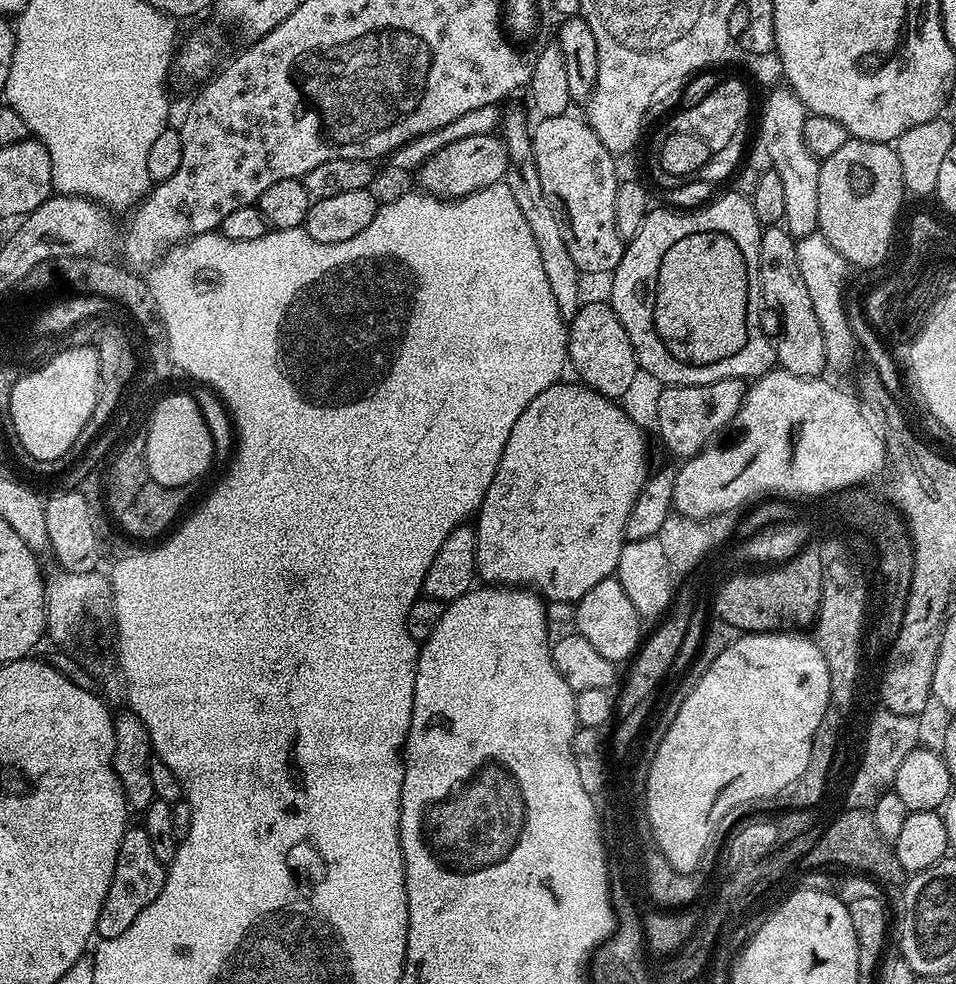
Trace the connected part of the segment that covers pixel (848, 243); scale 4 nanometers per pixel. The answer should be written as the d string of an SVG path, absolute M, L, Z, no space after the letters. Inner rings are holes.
M849 138L846 146L834 150L834 154L820 160L818 174L818 231L824 235L826 242L842 254L849 265L866 270L873 270L884 254L891 232L892 217L897 206L904 199L905 186L902 182L902 166L898 166L898 154L891 143L879 144L869 140Z

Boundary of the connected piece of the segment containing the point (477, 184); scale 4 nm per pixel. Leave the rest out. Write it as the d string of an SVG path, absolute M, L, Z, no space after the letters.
M474 134L474 138L462 138L459 142L450 142L434 154L418 170L419 187L423 191L441 198L459 198L471 192L494 186L503 181L508 169L508 151L499 135Z

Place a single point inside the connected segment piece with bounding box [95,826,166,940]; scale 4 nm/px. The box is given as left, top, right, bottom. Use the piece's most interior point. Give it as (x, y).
(138, 878)

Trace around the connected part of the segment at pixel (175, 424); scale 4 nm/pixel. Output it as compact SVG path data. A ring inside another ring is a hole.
M173 391L156 408L152 436L148 436L146 459L150 478L162 486L192 484L214 461L212 435L204 421L198 402L187 391Z

